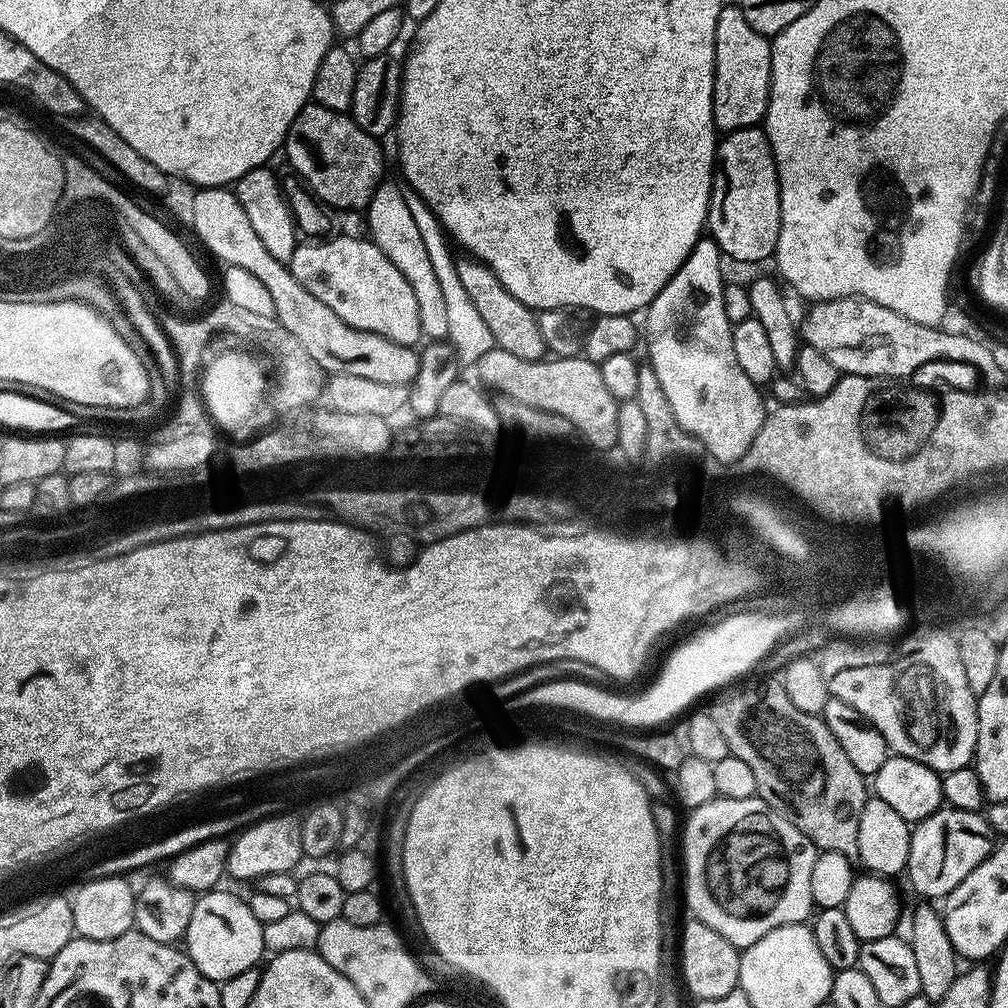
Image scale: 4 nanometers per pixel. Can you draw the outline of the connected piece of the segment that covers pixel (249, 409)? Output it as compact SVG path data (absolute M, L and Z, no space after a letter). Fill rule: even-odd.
M220 352L210 362L211 360L205 365L200 376L200 398L209 419L215 424L215 427L217 424L226 433L236 437L236 440L248 440L248 432L252 428L248 424L252 420L252 412L256 410L258 400L260 400L260 392L262 392L262 374L258 370L258 366L244 354L228 354L228 356L225 356Z

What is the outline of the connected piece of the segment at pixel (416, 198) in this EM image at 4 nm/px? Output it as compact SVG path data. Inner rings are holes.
M412 190L407 193L406 203L410 206L411 213L414 214L415 224L418 225L419 233L422 234L423 241L426 242L426 249L427 253L430 254L431 265L434 266L439 285L442 286L443 299L445 299L447 305L447 317L450 318L450 341L457 350L457 357L461 365L479 365L480 359L491 348L496 347L494 334L490 334L490 330L486 327L486 321L483 320L482 314L478 314L478 306L474 306L474 302L470 302L469 296L466 295L466 289L463 288L462 281L458 278L457 257L455 255L452 256L453 245L445 233L443 224L432 213L430 205L415 191Z

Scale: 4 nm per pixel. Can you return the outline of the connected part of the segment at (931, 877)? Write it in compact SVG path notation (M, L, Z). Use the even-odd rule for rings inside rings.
M941 806L924 820L915 821L911 829L910 854L906 877L925 901L936 902L952 893L954 886L974 870L994 847L994 833L980 812L967 812ZM937 899L937 900L936 900Z

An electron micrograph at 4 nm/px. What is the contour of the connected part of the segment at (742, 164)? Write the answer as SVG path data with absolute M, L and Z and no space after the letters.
M763 127L739 128L737 132L729 132L719 141L716 150L716 163L718 165L715 177L712 181L712 197L708 207L707 231L710 238L719 246L721 253L740 264L760 264L763 260L771 261L776 255L778 246L778 234L780 233L780 175L776 172L776 159L772 156L772 148L768 145L768 135L764 133Z

